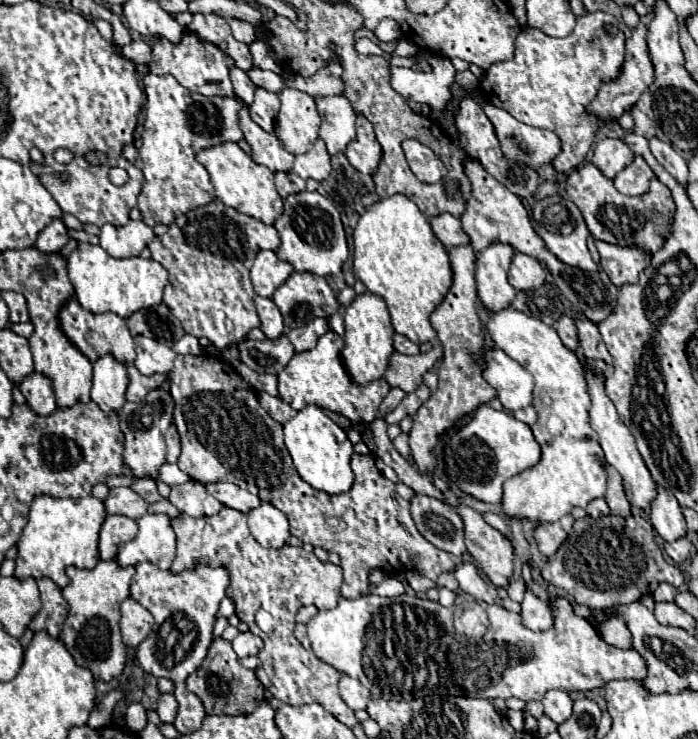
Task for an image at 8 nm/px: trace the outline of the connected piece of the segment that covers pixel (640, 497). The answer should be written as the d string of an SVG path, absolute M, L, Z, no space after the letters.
M586 371L586 381L588 381L588 391L592 397L592 407L590 407L590 425L592 429L598 433L600 437L600 447L604 449L606 455L606 463L612 465L624 479L624 491L628 501L638 507L638 509L650 509L650 503L654 501L654 497L658 495L656 491L656 483L644 463L644 459L640 457L634 437L630 433L630 429L620 421L614 403L608 399L608 395L604 393L604 379L596 379L592 373Z

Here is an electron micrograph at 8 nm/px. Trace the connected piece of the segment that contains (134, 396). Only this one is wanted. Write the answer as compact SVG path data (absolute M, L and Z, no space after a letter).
M128 365L128 377L130 377L130 385L128 385L128 391L126 391L126 401L138 401L142 399L148 391L152 389L158 389L166 375L142 375L134 365Z

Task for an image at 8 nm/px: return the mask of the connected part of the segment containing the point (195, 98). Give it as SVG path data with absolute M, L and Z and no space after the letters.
M148 73L142 83L146 93L146 121L136 167L144 173L144 185L138 195L138 209L142 211L142 221L150 227L158 223L172 225L178 213L214 201L214 187L208 171L196 161L196 153L218 143L238 143L244 139L238 125L240 103L232 97L210 99L186 91L172 75Z

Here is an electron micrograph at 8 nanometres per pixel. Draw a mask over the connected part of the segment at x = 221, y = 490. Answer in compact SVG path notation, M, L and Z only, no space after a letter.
M218 481L218 483L206 483L204 485L206 491L210 491L210 495L214 495L222 505L238 509L242 513L254 509L260 505L260 497L252 495L246 489L240 489L234 483L226 483L226 481Z

